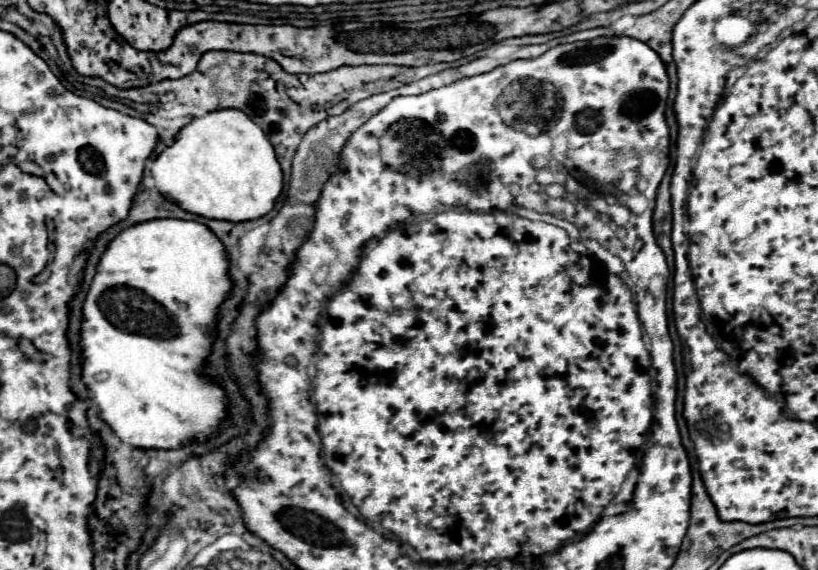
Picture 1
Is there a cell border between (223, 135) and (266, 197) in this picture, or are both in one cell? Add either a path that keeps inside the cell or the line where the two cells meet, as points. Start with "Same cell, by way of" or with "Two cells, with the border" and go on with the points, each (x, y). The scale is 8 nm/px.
Same cell, by way of (236, 169)

